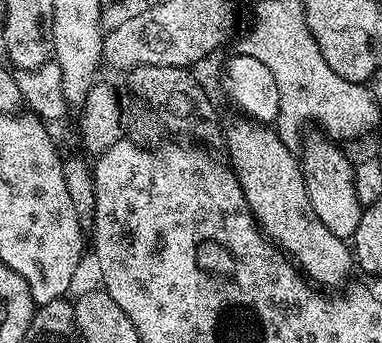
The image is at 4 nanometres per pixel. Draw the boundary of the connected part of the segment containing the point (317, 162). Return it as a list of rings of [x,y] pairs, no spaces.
[[[322,138],[310,142],[304,153],[302,152],[301,168],[304,170],[304,182],[307,187],[307,195],[310,196],[311,207],[334,231],[334,235],[345,239],[351,239],[358,227],[358,219],[362,207],[358,203],[358,197],[354,195],[353,162],[335,146],[335,142]]]

